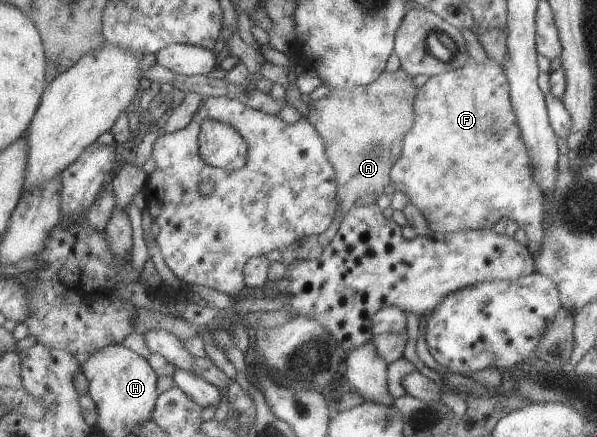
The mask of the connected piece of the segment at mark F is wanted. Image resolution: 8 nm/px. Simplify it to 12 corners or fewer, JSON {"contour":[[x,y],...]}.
{"contour":[[486,55],[429,76],[389,170],[431,232],[501,218],[543,195]]}

